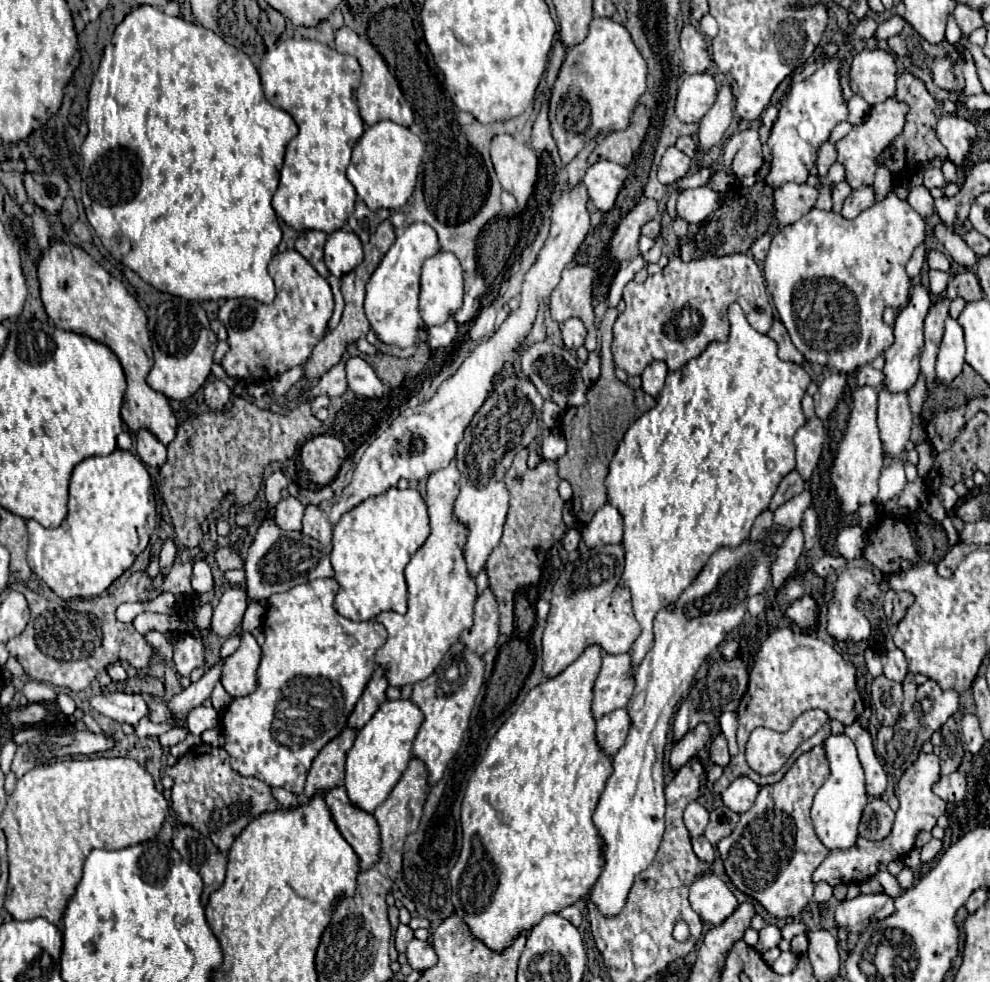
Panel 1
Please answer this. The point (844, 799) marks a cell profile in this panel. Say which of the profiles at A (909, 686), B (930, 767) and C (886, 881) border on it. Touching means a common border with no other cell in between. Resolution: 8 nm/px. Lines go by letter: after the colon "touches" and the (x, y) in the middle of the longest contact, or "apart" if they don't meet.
A: apart
B: touches (847, 849)
C: apart

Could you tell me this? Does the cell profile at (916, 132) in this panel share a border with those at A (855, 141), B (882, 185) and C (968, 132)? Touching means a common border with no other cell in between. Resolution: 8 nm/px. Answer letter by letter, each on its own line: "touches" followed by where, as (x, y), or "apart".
A: touches (899, 133)
B: touches (890, 172)
C: touches (938, 138)

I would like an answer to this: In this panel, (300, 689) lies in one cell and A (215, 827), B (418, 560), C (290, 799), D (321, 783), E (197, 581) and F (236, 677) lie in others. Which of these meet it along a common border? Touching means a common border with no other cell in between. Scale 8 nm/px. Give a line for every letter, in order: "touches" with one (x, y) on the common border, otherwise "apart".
A: touches (243, 775)
B: touches (383, 643)
C: touches (287, 790)
D: touches (314, 758)
E: apart
F: touches (255, 677)

